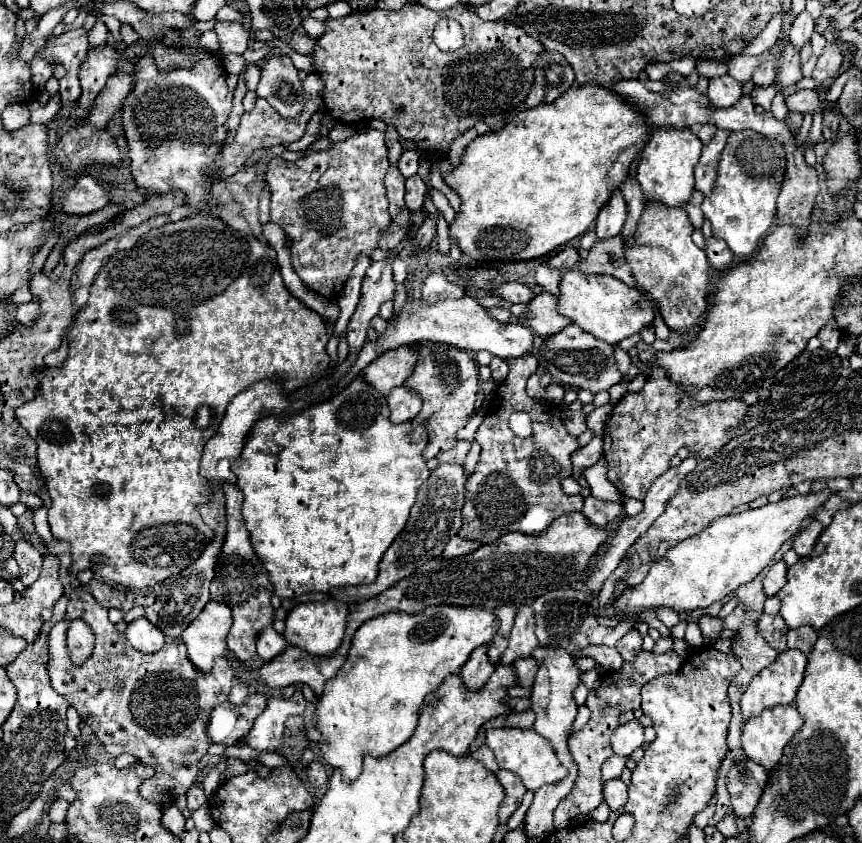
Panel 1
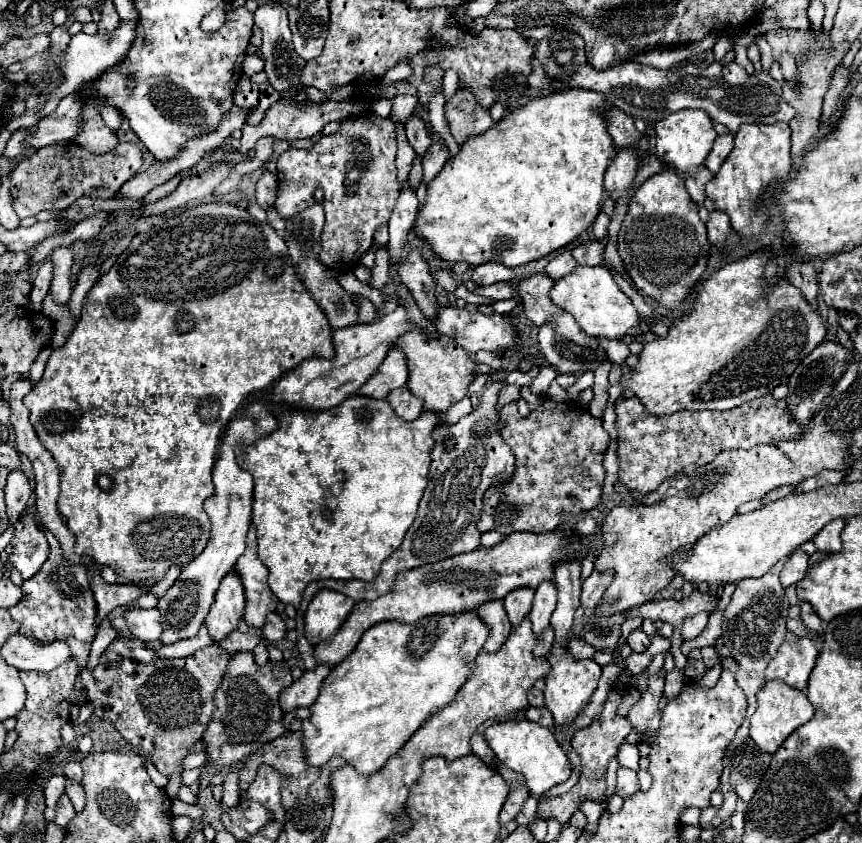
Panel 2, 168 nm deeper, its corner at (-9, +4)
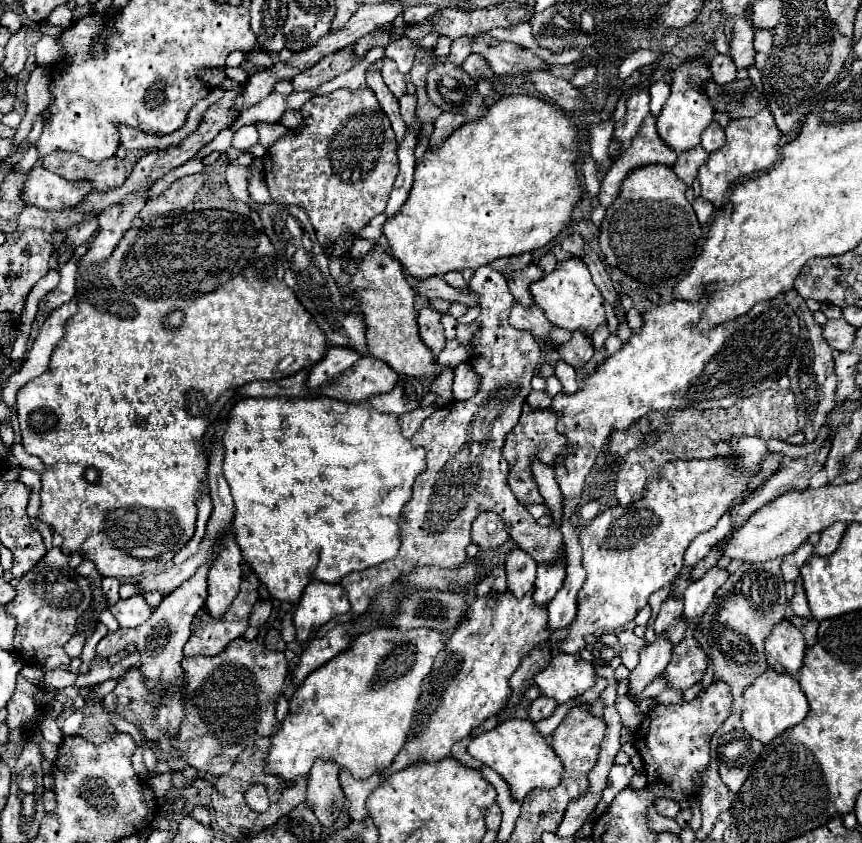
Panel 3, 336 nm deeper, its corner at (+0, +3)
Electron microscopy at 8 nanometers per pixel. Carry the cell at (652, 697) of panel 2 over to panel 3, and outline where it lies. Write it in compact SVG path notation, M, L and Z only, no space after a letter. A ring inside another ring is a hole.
M658 636L658 640L640 652L640 664L630 674L628 684L628 696L636 698L644 692L644 688L664 672L672 658L672 644Z

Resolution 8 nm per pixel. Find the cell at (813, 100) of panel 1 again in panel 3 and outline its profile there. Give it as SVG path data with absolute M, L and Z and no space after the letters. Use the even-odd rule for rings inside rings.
M756 28L756 36L754 36L754 50L756 50L756 52L770 54L770 52L772 52L772 46L774 46L772 34L770 34L768 30L760 30L760 28Z

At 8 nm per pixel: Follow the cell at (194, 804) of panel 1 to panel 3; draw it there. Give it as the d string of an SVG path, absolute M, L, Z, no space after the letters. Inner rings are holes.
M236 638L216 656L184 658L182 668L188 680L188 704L176 740L186 764L198 772L226 774L244 748L250 748L260 736L272 736L280 730L274 710L288 676L284 652L268 650L260 642Z

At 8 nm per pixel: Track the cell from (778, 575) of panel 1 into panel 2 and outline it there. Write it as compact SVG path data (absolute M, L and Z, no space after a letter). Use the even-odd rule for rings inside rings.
M797 549L785 563L783 571L781 571L781 585L783 587L789 587L789 585L795 585L799 583L799 579L805 575L807 571L807 561L809 561L809 555L803 553L801 549Z

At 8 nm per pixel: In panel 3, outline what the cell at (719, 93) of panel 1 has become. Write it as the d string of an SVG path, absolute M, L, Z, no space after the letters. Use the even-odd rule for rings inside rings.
M714 56L710 62L710 72L716 84L728 84L736 78L736 64L732 64L730 56Z

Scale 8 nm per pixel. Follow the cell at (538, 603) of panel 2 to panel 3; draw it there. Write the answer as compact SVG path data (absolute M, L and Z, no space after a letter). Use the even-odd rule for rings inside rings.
M558 562L552 566L538 564L532 600L538 606L546 606L556 596L556 592L562 588L562 582L564 582L564 562Z

